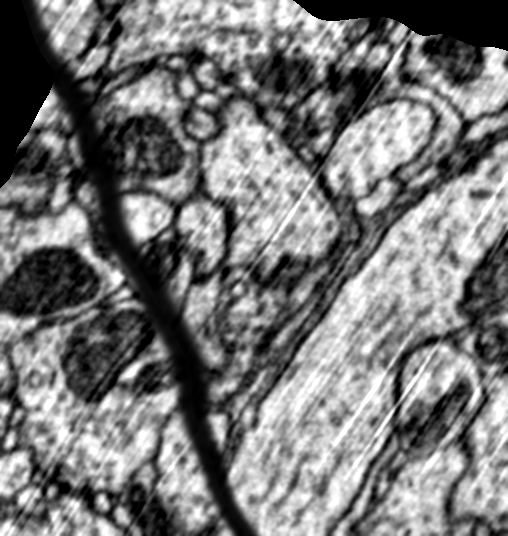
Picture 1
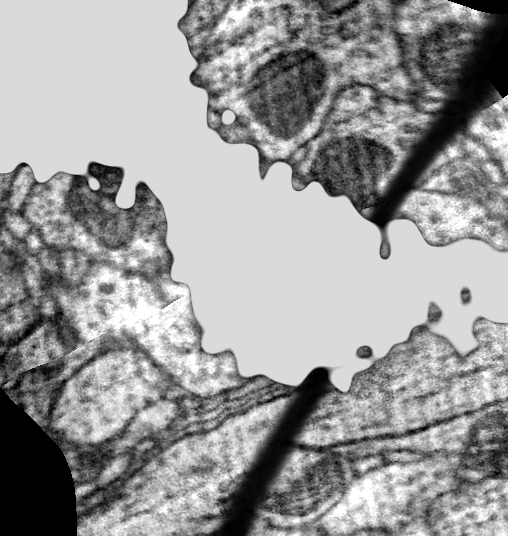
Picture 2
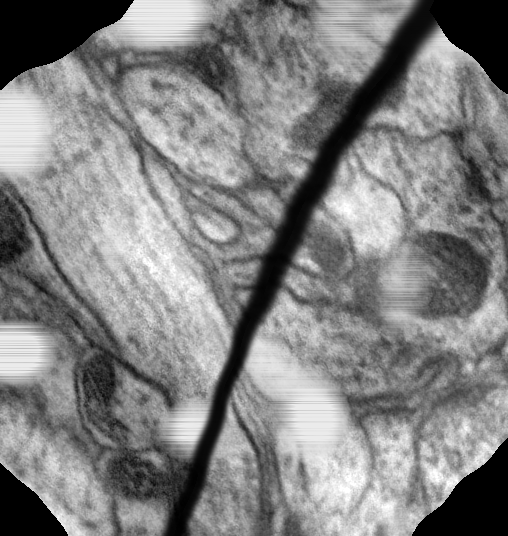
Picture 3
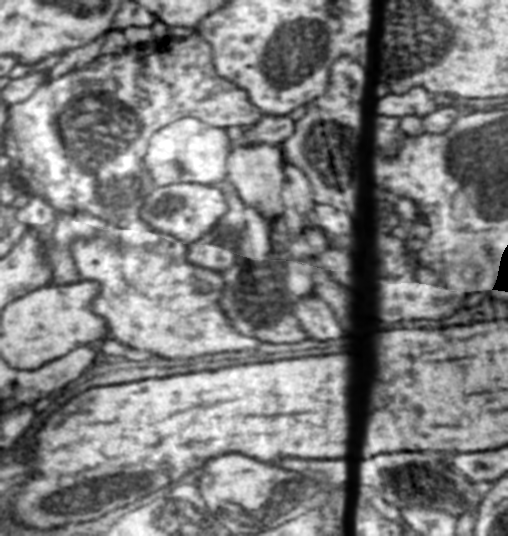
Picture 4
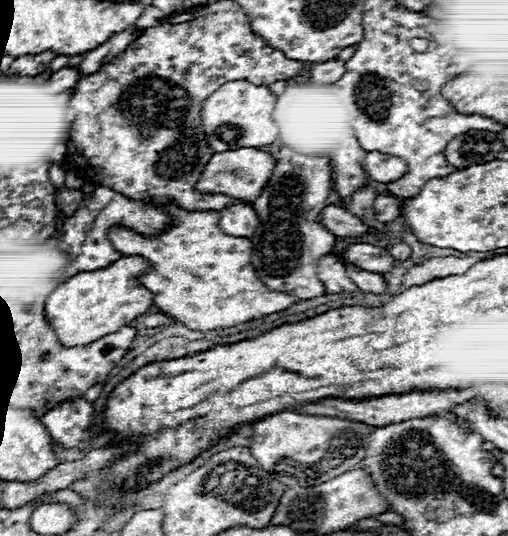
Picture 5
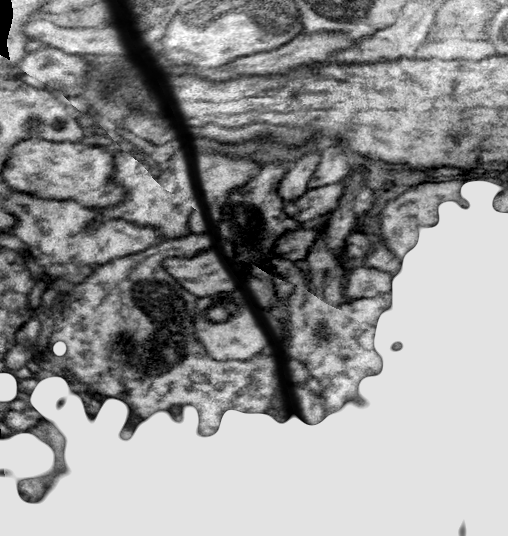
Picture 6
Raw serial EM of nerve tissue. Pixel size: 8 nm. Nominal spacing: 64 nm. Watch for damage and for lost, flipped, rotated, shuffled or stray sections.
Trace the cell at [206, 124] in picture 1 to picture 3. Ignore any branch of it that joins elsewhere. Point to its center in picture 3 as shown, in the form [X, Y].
[405, 369]

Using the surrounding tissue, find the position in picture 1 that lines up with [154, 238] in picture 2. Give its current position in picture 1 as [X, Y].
[165, 199]

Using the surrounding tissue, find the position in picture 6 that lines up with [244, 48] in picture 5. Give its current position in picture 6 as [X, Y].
[249, 390]

